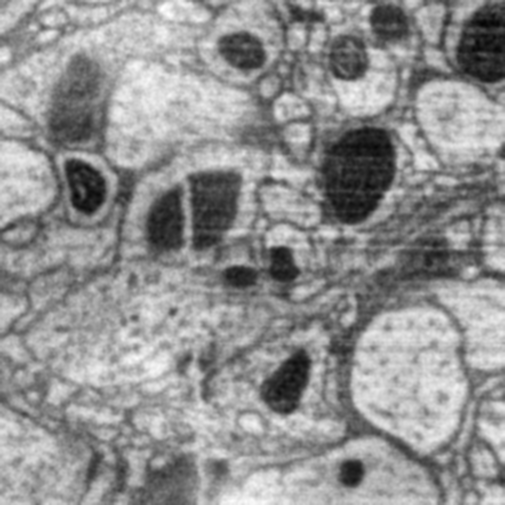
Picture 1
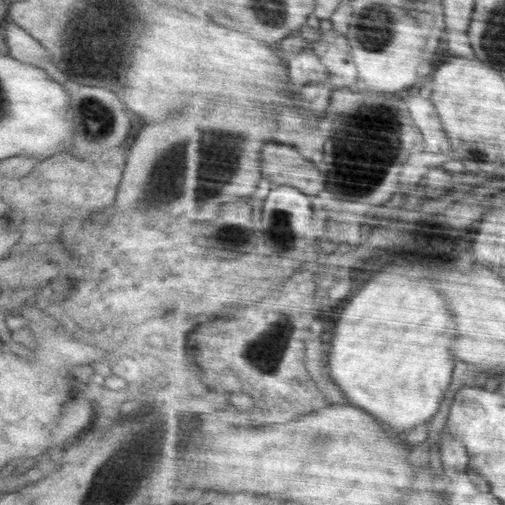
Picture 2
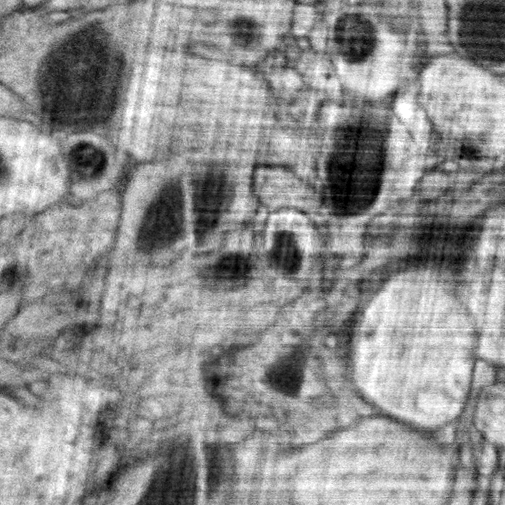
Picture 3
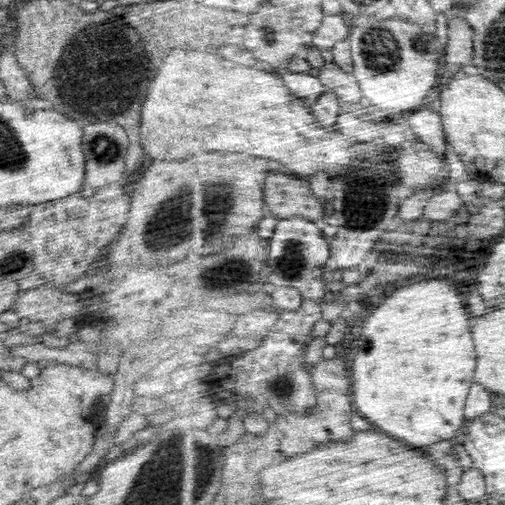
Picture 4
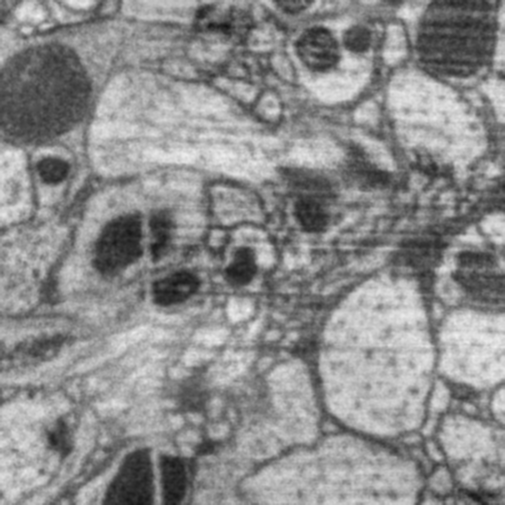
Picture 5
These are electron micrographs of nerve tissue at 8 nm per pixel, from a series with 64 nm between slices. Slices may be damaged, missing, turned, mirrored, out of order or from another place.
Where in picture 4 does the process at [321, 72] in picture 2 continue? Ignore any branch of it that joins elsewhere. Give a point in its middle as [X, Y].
[311, 89]

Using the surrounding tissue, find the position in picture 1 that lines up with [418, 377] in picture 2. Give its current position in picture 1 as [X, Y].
[439, 395]

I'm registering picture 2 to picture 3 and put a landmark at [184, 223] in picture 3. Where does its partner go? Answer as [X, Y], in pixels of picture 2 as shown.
[185, 189]

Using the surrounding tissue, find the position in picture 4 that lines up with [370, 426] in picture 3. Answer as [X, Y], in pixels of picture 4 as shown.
[361, 441]

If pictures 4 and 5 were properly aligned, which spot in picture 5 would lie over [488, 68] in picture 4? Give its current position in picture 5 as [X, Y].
[424, 60]

